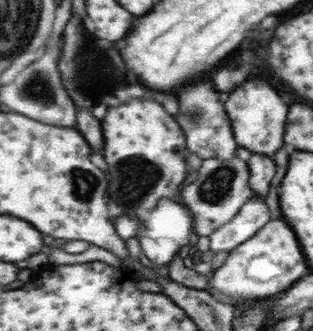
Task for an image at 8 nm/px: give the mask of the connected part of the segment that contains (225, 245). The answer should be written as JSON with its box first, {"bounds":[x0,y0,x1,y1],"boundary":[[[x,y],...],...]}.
{"bounds":[208,196,270,251],"boundary":[[[260,196],[246,200],[238,213],[226,224],[222,224],[214,233],[208,235],[209,250],[230,251],[243,241],[250,239],[270,219],[267,205]]]}

